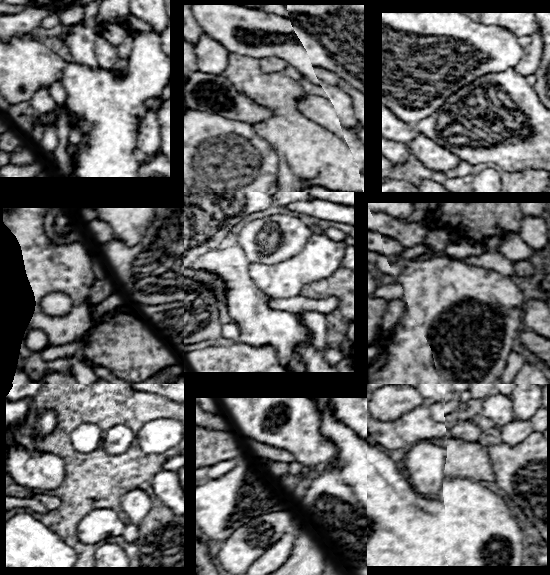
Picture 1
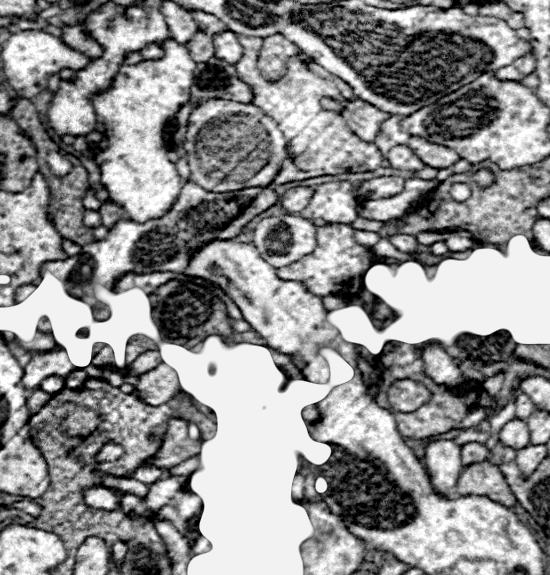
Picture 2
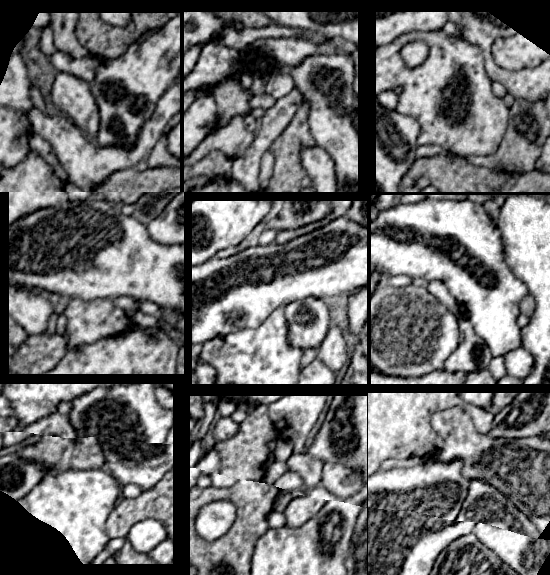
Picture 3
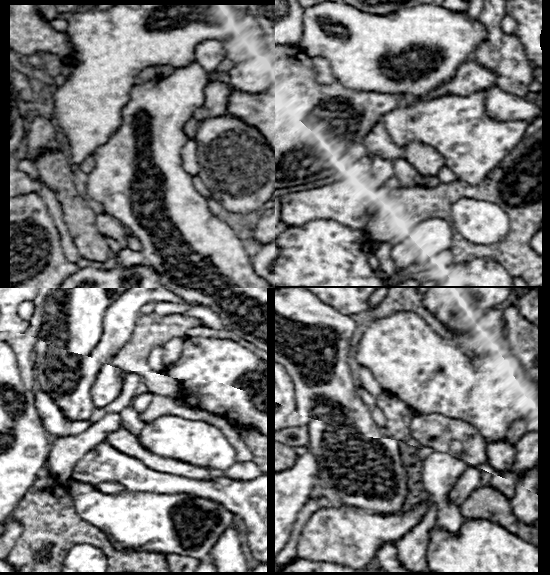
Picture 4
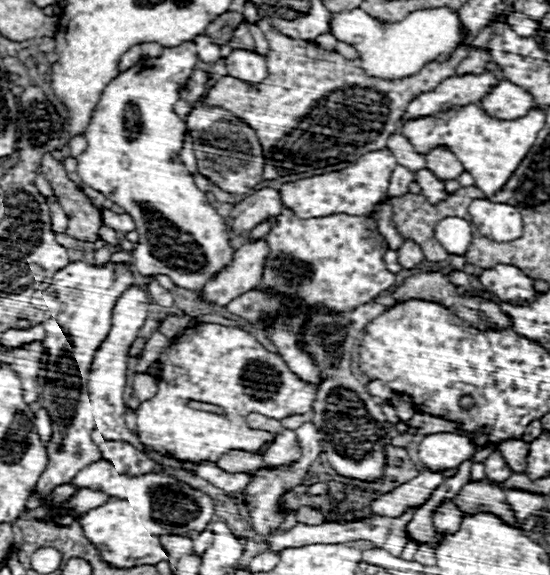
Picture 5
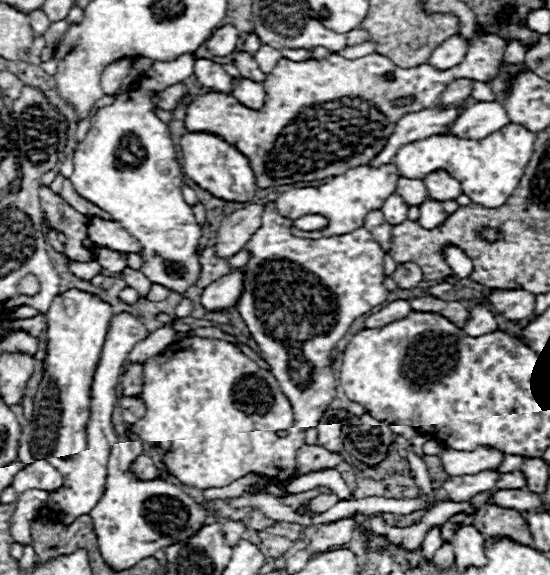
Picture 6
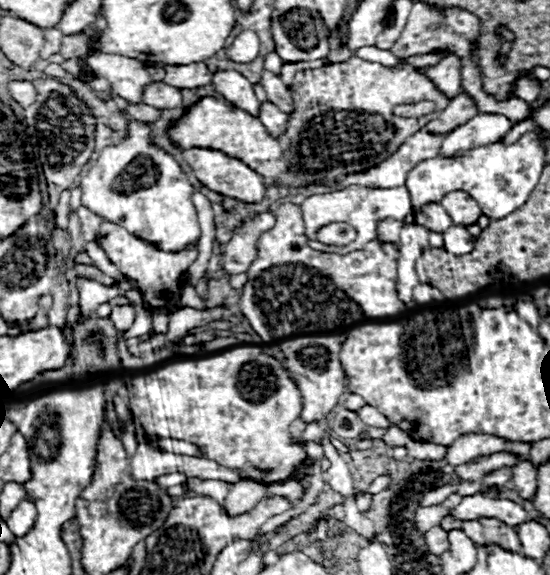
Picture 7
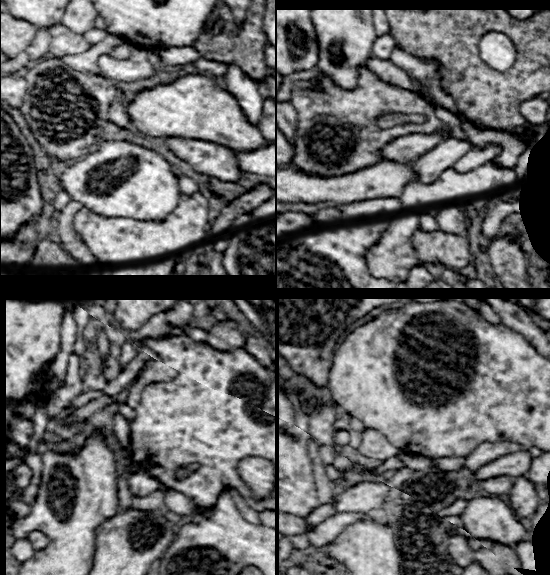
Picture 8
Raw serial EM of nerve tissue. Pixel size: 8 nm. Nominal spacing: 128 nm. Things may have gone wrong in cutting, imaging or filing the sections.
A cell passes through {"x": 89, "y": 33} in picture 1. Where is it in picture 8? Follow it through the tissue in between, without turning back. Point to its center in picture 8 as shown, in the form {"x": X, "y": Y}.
{"x": 13, "y": 36}

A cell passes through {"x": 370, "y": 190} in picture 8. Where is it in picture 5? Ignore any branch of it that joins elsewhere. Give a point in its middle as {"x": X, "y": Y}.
{"x": 457, "y": 91}

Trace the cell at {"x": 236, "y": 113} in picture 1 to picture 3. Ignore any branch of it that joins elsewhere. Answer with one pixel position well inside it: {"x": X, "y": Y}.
{"x": 470, "y": 354}

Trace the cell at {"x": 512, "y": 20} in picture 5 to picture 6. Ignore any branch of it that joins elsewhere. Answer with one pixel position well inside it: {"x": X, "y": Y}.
{"x": 514, "y": 55}

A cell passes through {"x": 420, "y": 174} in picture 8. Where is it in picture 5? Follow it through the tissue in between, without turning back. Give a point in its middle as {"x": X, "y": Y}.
{"x": 504, "y": 101}

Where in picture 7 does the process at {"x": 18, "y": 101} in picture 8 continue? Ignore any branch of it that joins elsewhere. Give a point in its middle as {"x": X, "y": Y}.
{"x": 22, "y": 92}

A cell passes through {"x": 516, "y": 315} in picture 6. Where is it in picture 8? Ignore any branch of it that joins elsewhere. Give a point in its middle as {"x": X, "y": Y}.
{"x": 549, "y": 307}

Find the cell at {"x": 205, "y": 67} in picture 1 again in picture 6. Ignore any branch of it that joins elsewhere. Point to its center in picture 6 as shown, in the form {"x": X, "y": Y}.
{"x": 252, "y": 95}

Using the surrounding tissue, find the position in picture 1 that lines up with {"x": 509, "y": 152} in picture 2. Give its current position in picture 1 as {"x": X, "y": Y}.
{"x": 515, "y": 160}

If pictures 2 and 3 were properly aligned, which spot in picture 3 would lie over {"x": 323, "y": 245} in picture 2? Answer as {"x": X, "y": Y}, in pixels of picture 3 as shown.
{"x": 280, "y": 359}

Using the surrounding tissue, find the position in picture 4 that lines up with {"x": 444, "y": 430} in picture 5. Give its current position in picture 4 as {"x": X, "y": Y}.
{"x": 432, "y": 442}

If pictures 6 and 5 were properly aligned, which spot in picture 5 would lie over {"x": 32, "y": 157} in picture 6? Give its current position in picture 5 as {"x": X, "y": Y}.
{"x": 39, "y": 143}

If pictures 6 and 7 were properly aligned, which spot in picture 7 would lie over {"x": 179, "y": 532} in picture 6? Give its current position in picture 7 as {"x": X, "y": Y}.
{"x": 164, "y": 520}

